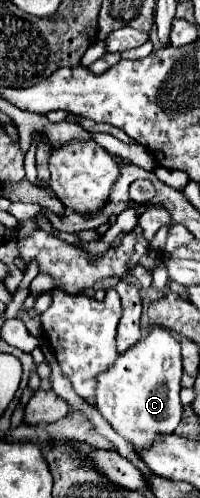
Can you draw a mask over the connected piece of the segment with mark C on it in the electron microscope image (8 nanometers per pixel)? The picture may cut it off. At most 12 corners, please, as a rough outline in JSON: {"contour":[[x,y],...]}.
{"contour":[[153,328],[97,378],[133,446],[181,422],[181,346]]}

